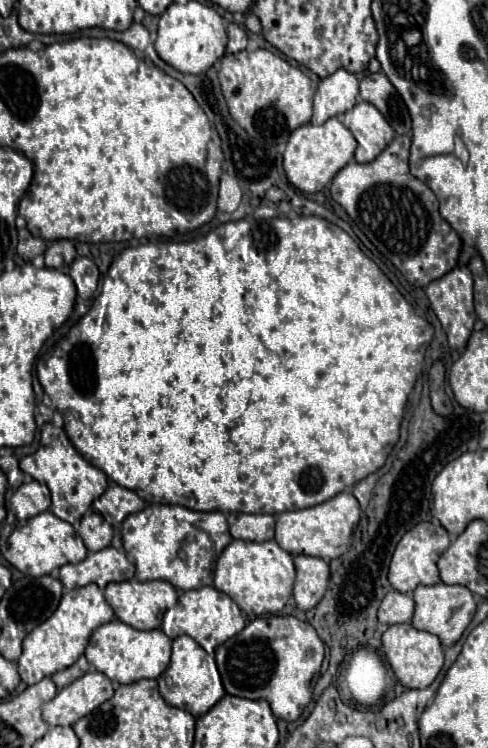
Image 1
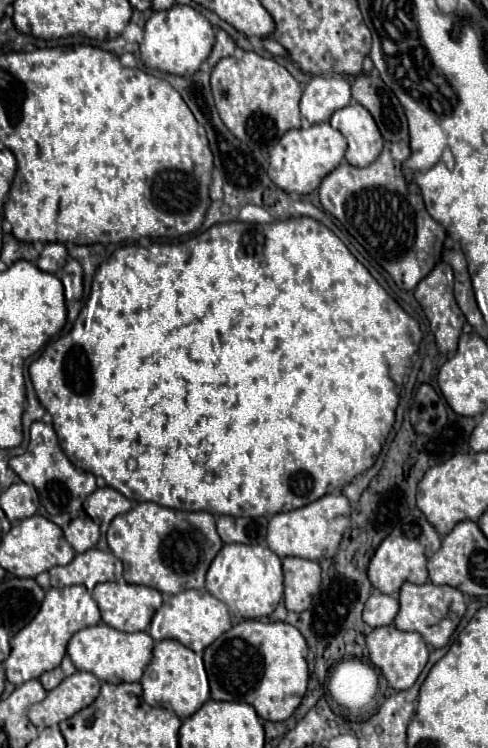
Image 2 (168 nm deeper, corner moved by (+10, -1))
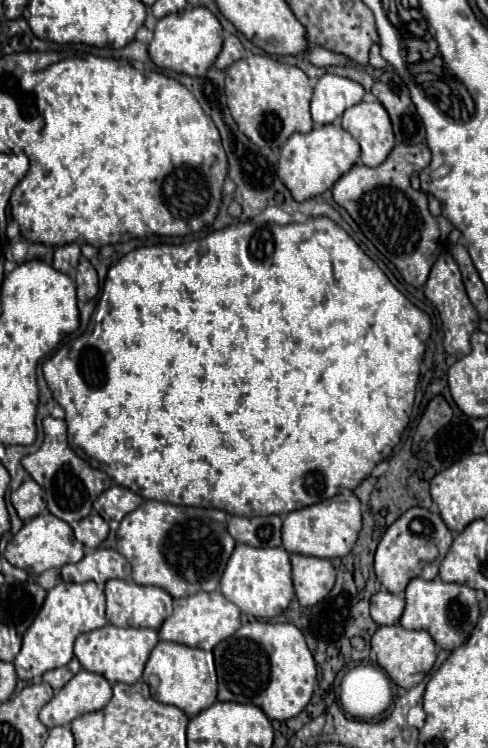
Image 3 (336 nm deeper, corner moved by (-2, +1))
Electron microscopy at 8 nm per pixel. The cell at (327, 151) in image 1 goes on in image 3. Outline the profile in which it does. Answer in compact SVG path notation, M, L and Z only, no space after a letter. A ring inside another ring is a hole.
M314 125L310 133L294 133L286 141L278 159L278 177L296 201L306 201L332 189L332 185L354 165L358 155L360 145L340 125Z

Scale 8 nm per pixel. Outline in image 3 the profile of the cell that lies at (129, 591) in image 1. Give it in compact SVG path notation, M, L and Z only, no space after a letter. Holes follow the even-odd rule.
M110 579L104 589L106 595L106 619L116 627L148 627L160 629L164 619L173 612L173 599L160 587L136 585L130 579Z

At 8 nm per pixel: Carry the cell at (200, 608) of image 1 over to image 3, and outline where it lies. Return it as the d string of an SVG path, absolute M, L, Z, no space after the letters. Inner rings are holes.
M200 591L190 597L180 597L174 601L174 613L164 621L164 625L158 631L158 637L162 641L182 643L188 647L200 647L204 651L212 651L220 641L224 641L228 635L232 635L240 627L240 609L224 599L220 591Z

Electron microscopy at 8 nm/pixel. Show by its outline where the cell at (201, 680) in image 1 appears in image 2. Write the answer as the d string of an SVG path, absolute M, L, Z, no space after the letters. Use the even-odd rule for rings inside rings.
M164 639L156 643L152 661L144 671L142 677L142 689L144 689L144 701L152 707L170 707L180 719L190 717L210 699L210 681L204 667L204 652L192 653L192 649L180 645L178 641ZM208 683L208 685L204 685Z

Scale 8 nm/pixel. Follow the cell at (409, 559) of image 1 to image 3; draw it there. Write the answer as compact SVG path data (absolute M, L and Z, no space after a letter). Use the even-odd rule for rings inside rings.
M412 507L406 513L402 513L384 533L384 537L378 543L376 555L374 555L374 573L376 579L386 587L386 591L394 595L402 595L408 581L414 577L420 579L434 579L438 577L438 567L442 561L442 555L438 551L438 541L446 537L446 547L452 543L452 533L444 525L438 513L432 513L424 507Z

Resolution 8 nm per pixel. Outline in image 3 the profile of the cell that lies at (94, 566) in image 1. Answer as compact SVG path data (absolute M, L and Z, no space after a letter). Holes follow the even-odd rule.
M94 549L84 555L78 563L62 567L62 579L68 583L94 581L98 587L104 587L108 579L126 579L128 561L114 549Z

